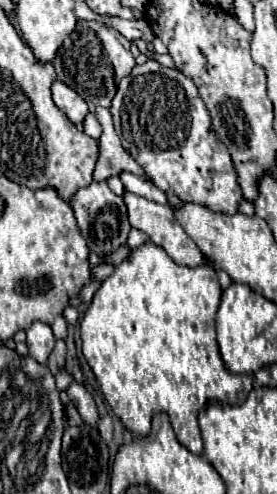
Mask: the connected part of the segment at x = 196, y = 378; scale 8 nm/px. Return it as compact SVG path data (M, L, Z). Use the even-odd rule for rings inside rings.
M143 244L131 252L109 276L101 282L95 298L81 322L83 356L91 366L97 384L123 426L137 438L145 438L151 432L151 420L155 414L165 412L171 422L177 440L191 450L201 454L203 442L197 426L199 410L211 402L229 402L231 406L245 402L251 392L251 376L237 376L225 370L215 340L215 314L221 302L221 286L217 272L211 264L189 268L175 264L169 254L155 244Z

